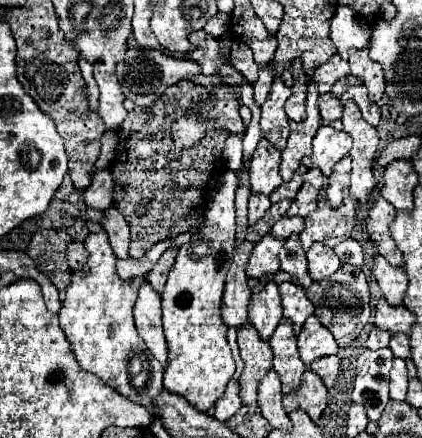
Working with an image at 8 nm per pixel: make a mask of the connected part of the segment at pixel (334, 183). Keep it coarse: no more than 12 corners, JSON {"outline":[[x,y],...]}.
{"outline":[[350,157],[334,165],[326,187],[328,203],[340,207],[350,187]]}

